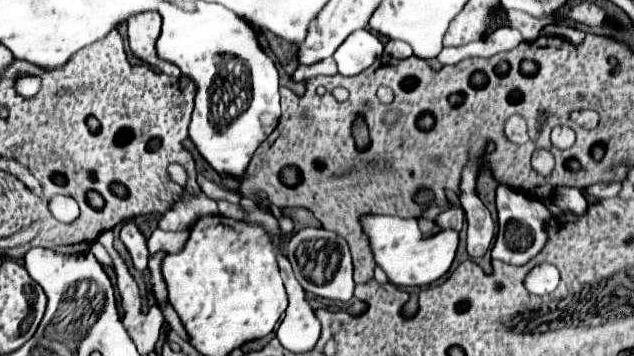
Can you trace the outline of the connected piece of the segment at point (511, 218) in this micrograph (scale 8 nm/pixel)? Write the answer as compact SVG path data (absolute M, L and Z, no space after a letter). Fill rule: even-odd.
M508 186L496 188L496 208L498 208L498 238L492 248L494 260L504 260L512 266L522 266L530 262L538 252L542 252L548 234L546 224L552 218L550 210L540 200L530 200L522 192Z

